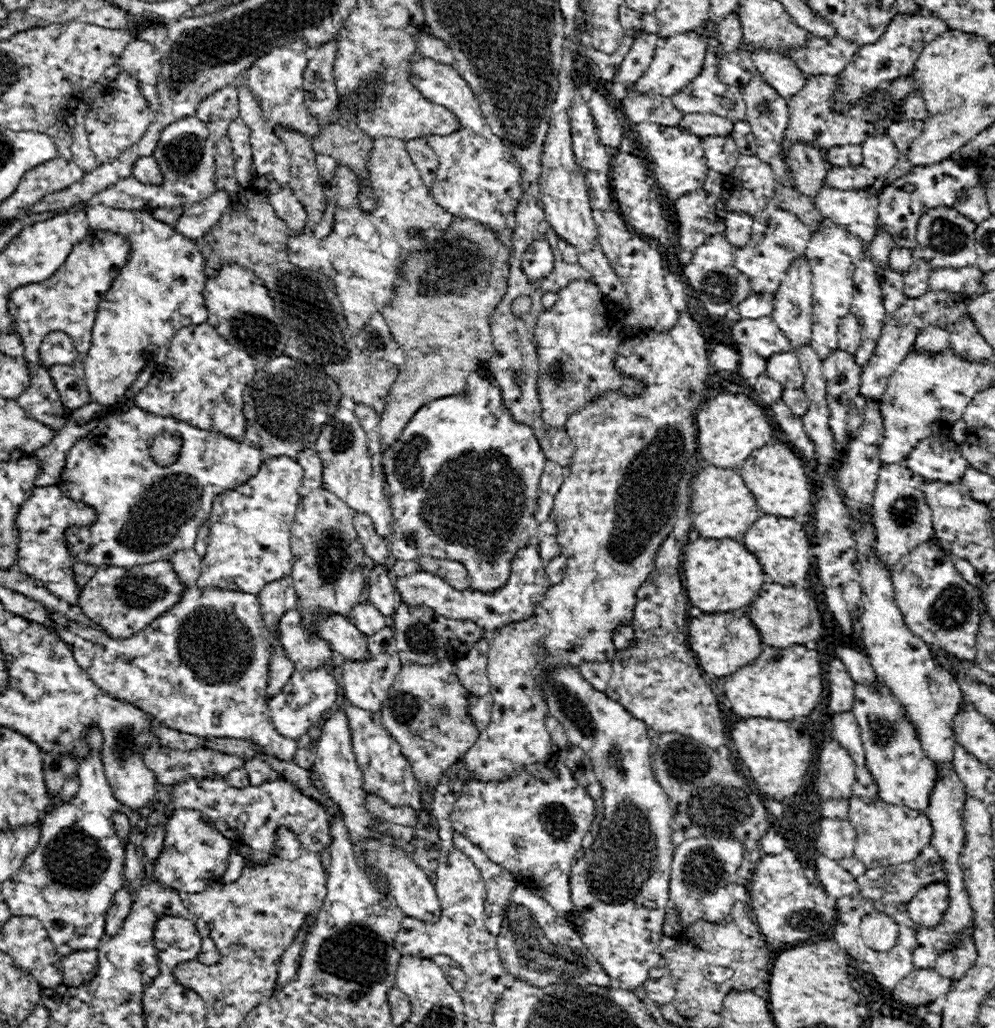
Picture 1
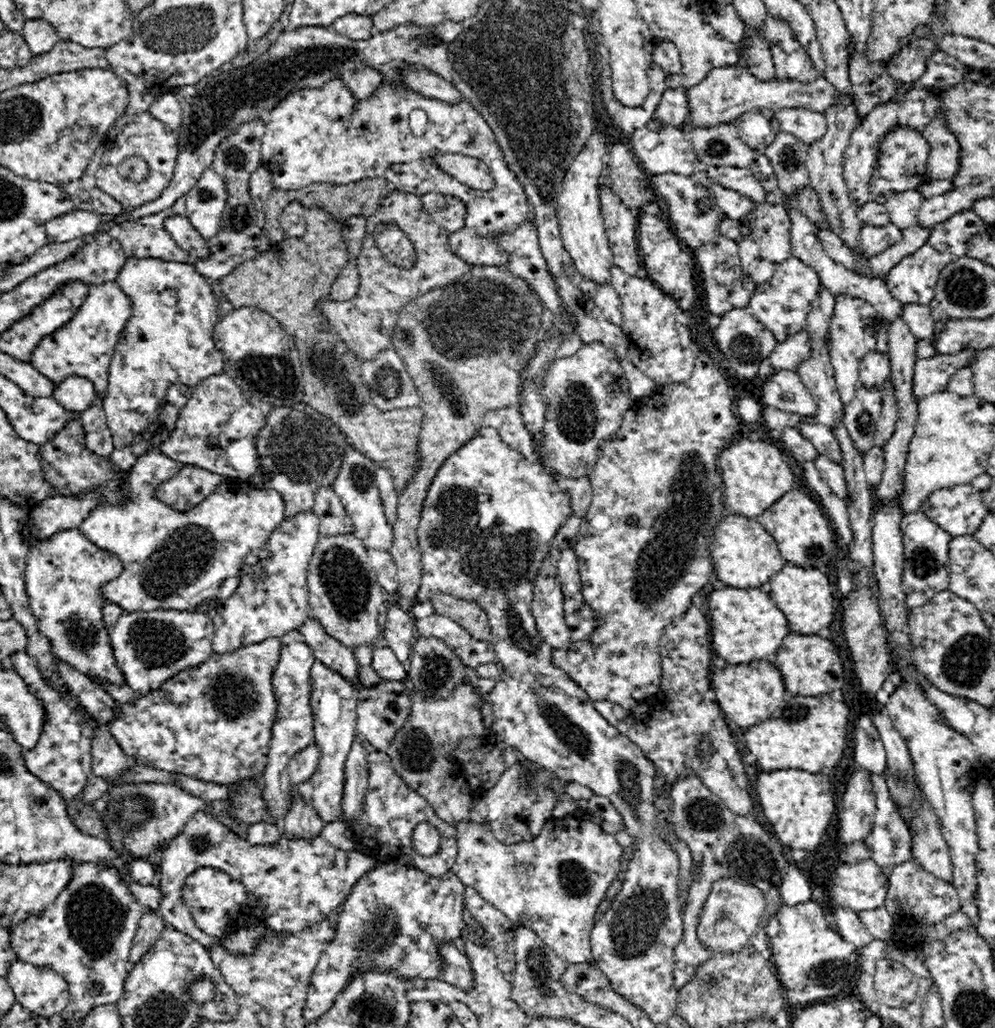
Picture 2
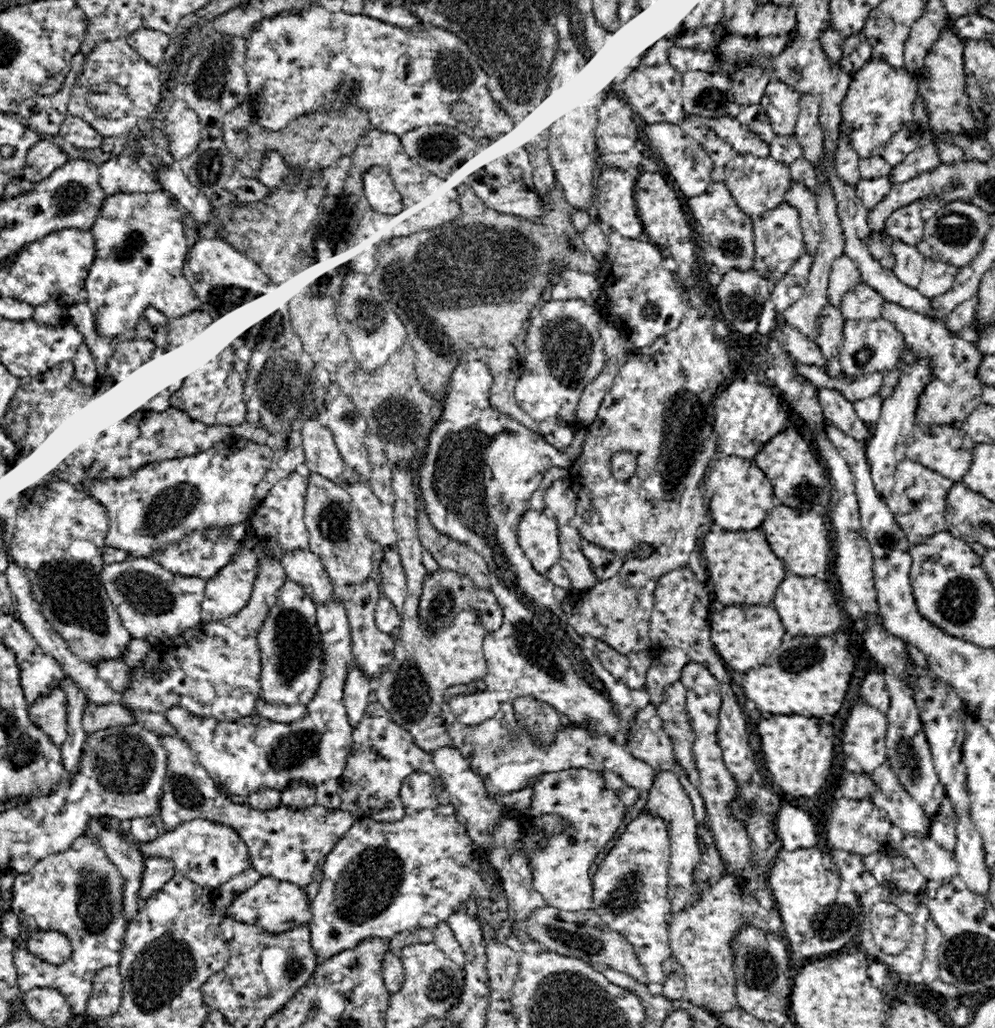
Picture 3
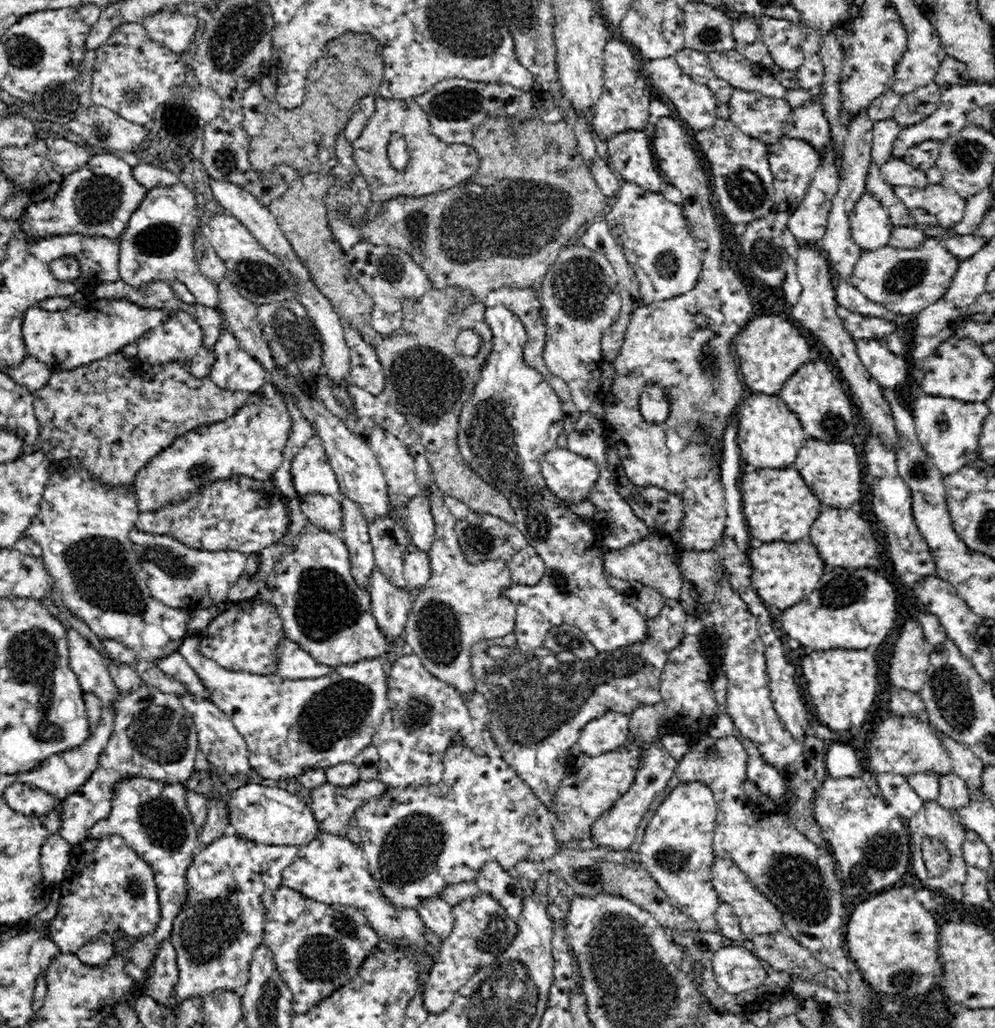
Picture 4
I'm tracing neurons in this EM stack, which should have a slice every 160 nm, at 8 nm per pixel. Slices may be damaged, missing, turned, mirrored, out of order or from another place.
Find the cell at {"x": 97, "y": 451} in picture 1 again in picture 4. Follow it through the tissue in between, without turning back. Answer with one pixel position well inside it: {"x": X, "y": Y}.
{"x": 252, "y": 444}

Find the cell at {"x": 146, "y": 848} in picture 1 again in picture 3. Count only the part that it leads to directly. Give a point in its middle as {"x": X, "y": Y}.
{"x": 285, "y": 842}

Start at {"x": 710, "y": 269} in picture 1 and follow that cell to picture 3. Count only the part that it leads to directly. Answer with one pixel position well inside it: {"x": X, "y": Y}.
{"x": 742, "y": 294}

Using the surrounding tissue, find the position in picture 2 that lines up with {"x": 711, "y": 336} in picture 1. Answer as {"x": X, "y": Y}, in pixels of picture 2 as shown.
{"x": 728, "y": 392}

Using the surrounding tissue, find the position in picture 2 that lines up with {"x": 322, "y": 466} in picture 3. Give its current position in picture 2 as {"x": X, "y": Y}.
{"x": 332, "y": 511}

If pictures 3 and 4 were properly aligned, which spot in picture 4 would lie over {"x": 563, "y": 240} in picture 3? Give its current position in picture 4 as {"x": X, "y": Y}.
{"x": 572, "y": 191}

